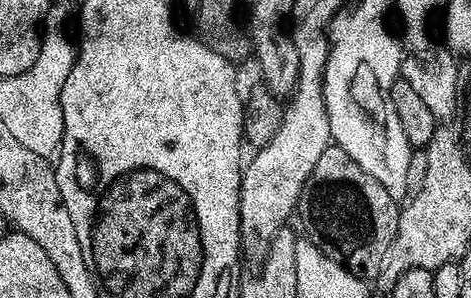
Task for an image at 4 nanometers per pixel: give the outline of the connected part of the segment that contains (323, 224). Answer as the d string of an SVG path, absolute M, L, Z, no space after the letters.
M334 144L325 148L317 160L313 172L309 172L309 180L305 180L305 188L301 188L297 219L303 225L306 241L312 242L318 250L325 252L337 264L344 266L348 272L364 280L373 280L379 274L381 260L385 260L385 252L395 243L399 231L399 212L401 206L396 198L389 196L349 152Z

